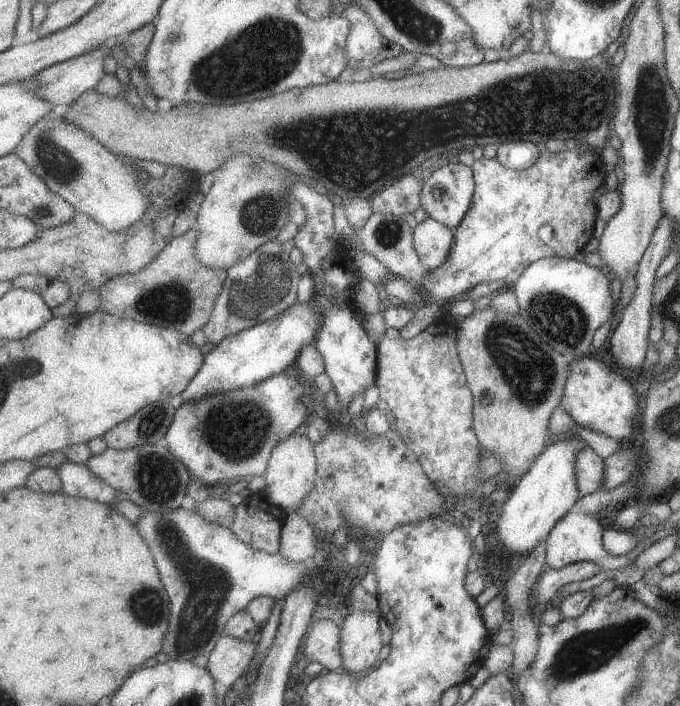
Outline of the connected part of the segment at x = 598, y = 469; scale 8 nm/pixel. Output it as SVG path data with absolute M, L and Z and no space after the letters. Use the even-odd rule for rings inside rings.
M587 446L582 453L579 453L575 466L579 490L583 495L594 494L601 490L605 482L604 459Z

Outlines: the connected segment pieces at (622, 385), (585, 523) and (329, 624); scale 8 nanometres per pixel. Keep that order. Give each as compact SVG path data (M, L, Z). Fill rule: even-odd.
M578 358L572 360L571 376L565 385L565 394L561 399L561 405L566 409L566 413L580 427L604 434L612 440L621 442L626 438L632 438L636 430L642 429L640 418L640 406L638 406L638 394L630 382L628 375L622 371L616 370L615 366L606 366L604 362L598 362L596 358Z
M571 512L551 531L545 540L544 549L546 566L552 569L562 569L580 562L592 562L599 570L616 568L616 558L612 558L603 548L605 528L598 515L586 515Z
M320 620L318 624L313 622L304 646L304 654L311 664L324 664L331 671L344 666L342 629L334 620Z

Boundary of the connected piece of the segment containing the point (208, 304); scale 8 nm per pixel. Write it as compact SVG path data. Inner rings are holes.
M195 227L173 239L157 260L150 262L148 268L136 274L116 276L106 282L99 290L100 309L120 318L176 328L188 336L204 330L216 310L229 270L210 268L198 258L196 246L199 236L200 231Z

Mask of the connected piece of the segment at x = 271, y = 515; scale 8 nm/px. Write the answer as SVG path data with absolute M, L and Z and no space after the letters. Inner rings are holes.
M265 489L249 493L236 510L236 522L232 529L254 550L280 554L283 544L284 525L290 514L272 504Z

